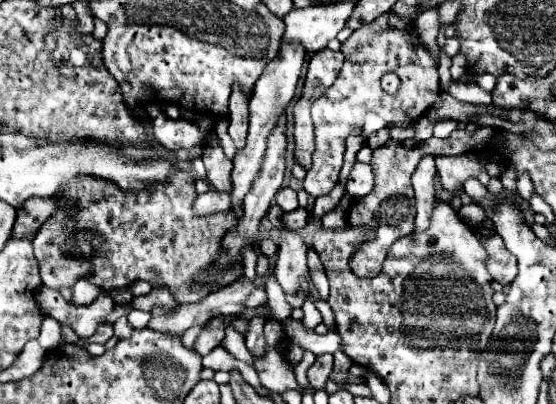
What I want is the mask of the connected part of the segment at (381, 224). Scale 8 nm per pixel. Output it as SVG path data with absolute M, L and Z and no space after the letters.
M455 129L447 139L437 139L431 137L427 143L415 147L415 149L407 149L403 147L403 143L397 141L387 141L383 147L373 151L373 173L375 173L375 187L369 195L361 197L361 199L353 199L351 207L349 207L349 215L347 221L353 225L365 225L371 227L375 231L375 239L369 243L361 245L361 251L357 251L351 259L351 269L357 277L373 277L379 275L381 265L385 261L387 249L393 245L395 239L405 237L409 233L413 233L415 229L415 197L413 197L413 187L411 187L411 175L417 167L417 163L421 161L423 155L433 153L433 155L443 155L443 153L453 153L453 155L461 155L469 151L469 137L473 137L477 143L483 143L485 137L493 137L493 129L477 129L475 133L467 133L463 129Z

